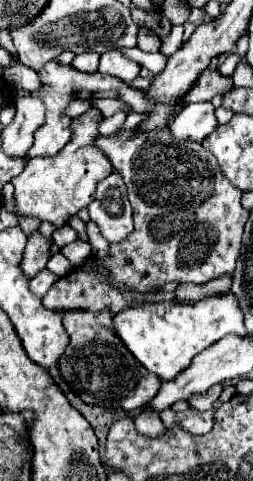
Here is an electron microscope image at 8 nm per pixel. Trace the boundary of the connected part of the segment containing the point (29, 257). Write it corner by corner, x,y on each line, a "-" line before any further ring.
35,232
27,240
21,270
27,278
33,278
37,272
41,272
45,268
47,260
49,260
49,240
45,240
39,232

